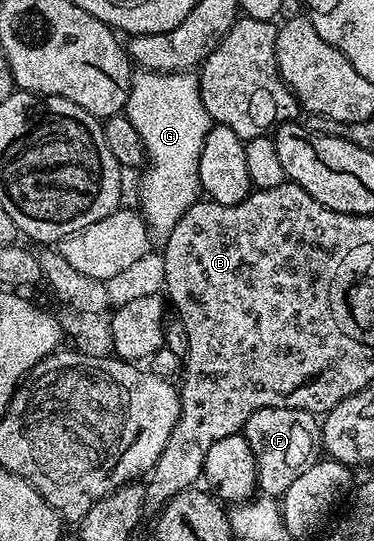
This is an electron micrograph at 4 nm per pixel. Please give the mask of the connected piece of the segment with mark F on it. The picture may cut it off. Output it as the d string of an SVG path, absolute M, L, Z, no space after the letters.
M294 408L255 410L255 414L247 418L243 435L251 446L251 454L255 454L257 487L272 498L284 496L287 486L293 485L301 475L311 470L323 452L318 417L312 412Z

